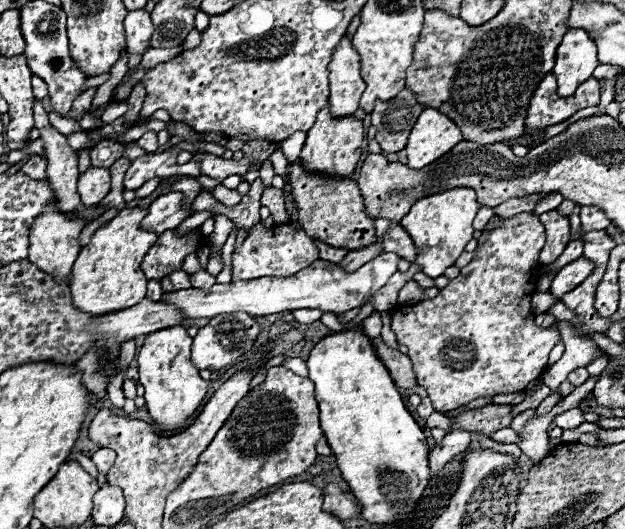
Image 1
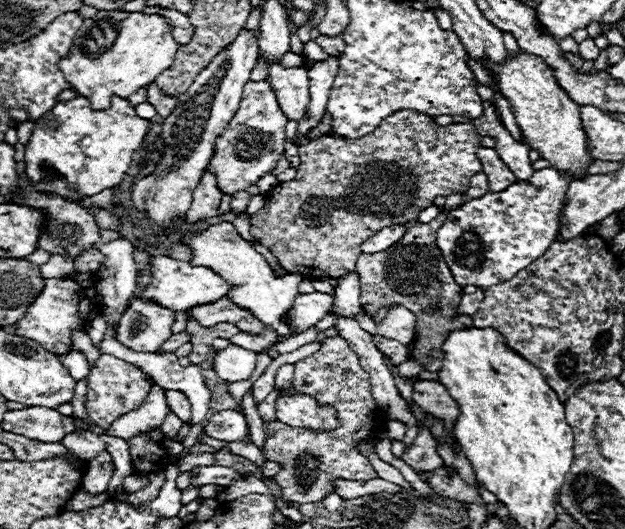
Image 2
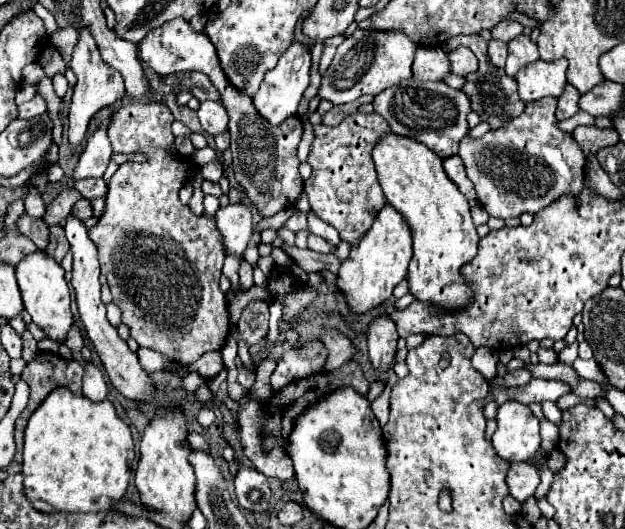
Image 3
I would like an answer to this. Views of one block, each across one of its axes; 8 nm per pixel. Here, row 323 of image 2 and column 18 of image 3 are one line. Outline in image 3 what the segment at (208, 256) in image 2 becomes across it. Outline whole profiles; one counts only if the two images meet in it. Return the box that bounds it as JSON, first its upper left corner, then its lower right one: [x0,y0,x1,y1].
[14,250,74,342]

